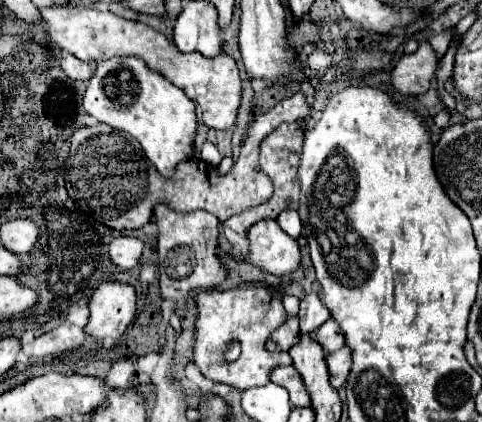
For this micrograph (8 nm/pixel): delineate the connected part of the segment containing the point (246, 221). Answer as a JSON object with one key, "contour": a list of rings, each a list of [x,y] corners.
{"contour":[[[283,122],[281,126],[277,126],[271,134],[265,136],[265,140],[261,142],[261,170],[269,172],[269,178],[273,180],[273,196],[249,210],[243,210],[243,214],[235,214],[229,220],[225,220],[227,226],[231,226],[235,232],[239,232],[241,236],[245,236],[247,226],[255,224],[259,218],[277,218],[277,214],[285,208],[297,210],[299,208],[299,178],[297,178],[297,168],[299,168],[299,158],[301,158],[301,148],[303,148],[303,132],[305,128],[299,126],[297,122]]]}

